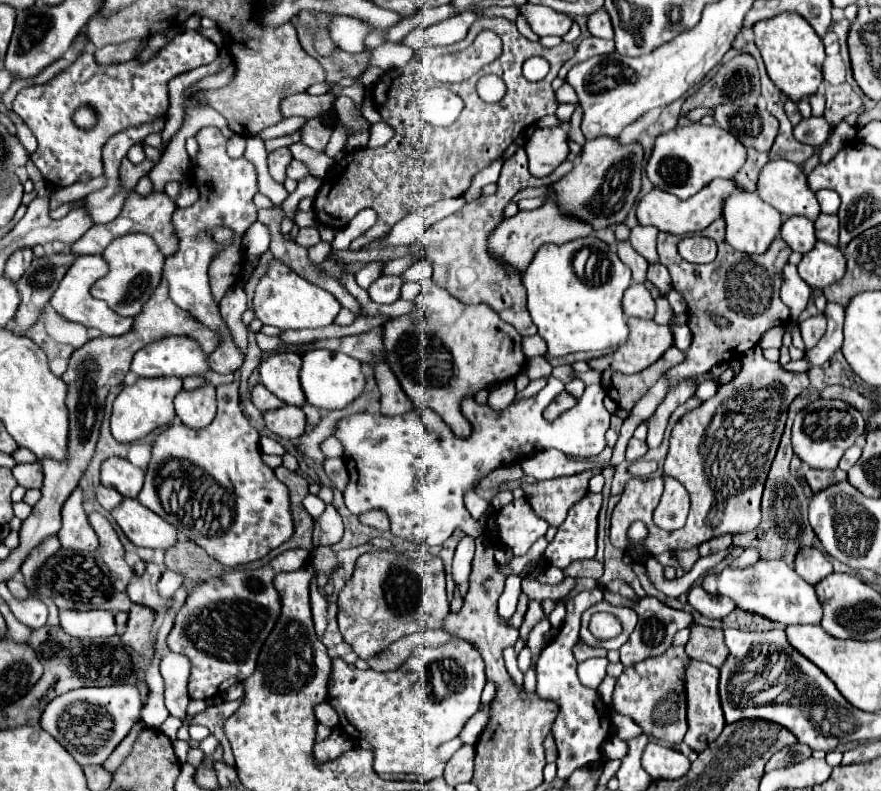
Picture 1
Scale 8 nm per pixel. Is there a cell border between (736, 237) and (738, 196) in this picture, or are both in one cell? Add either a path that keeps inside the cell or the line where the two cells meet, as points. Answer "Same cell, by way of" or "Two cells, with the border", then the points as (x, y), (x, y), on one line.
Same cell, by way of (738, 217)

